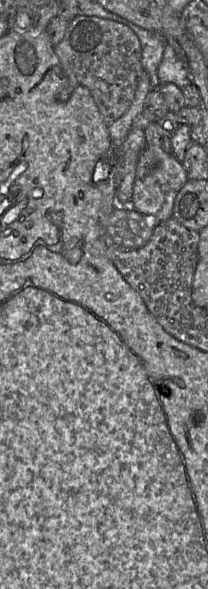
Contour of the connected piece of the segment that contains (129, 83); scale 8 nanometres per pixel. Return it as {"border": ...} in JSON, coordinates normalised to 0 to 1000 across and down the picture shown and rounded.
{"border":[[[365,27],[260,87],[327,132],[327,144],[274,161],[284,171],[322,171],[365,148],[399,146],[433,154],[514,214],[615,188],[692,119],[673,70],[615,44],[462,27]]]}

